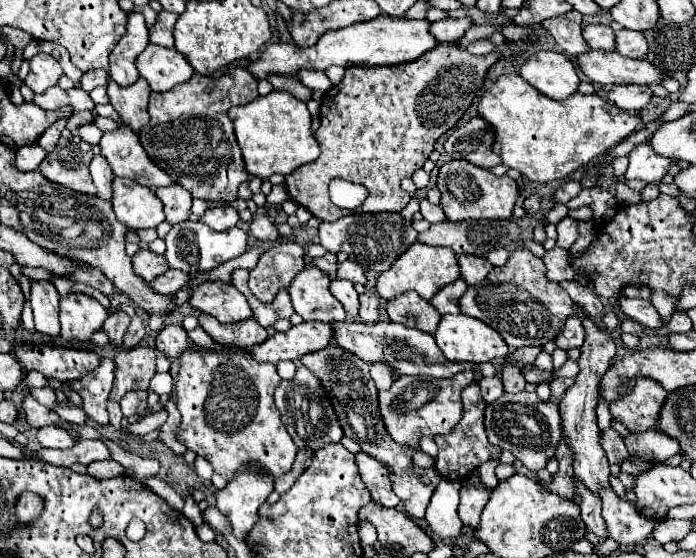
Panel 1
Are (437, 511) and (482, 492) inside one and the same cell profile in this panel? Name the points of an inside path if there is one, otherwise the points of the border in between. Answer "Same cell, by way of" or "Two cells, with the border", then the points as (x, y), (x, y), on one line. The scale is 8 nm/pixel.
Two cells, with the border (463, 483), (462, 488), (459, 492), (458, 507), (458, 515), (462, 520), (463, 526)

